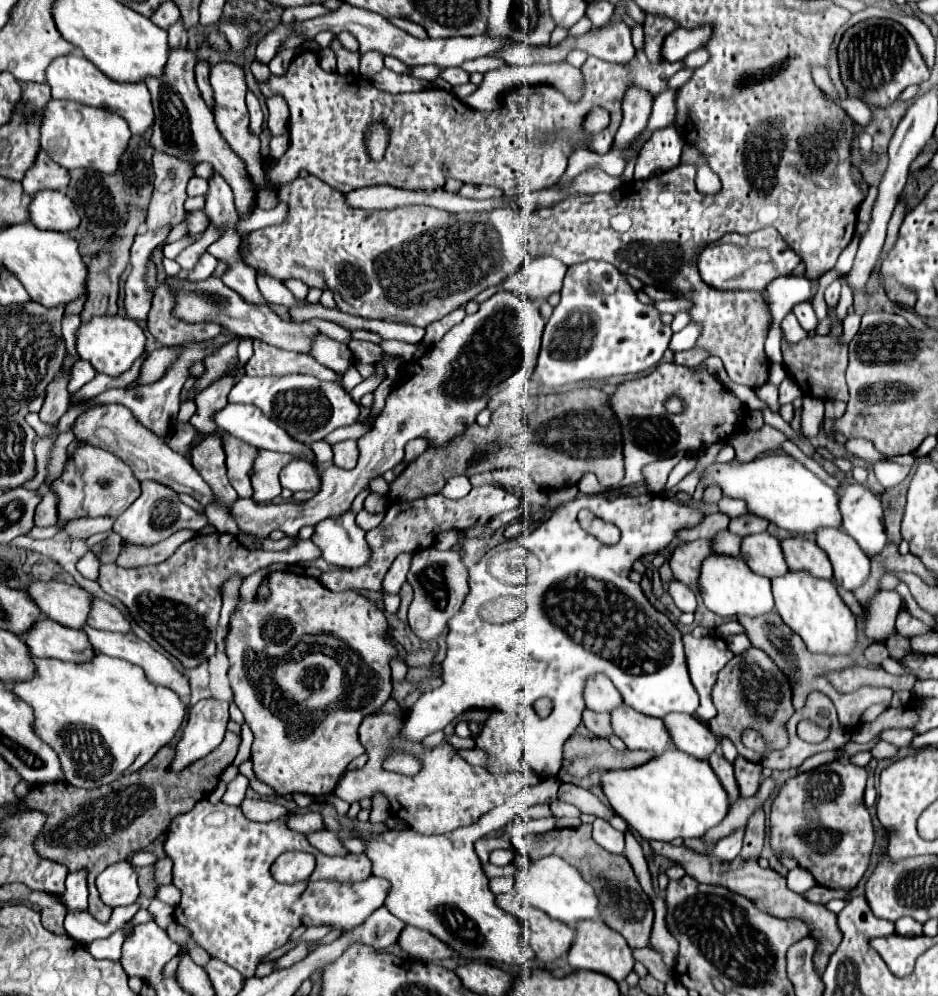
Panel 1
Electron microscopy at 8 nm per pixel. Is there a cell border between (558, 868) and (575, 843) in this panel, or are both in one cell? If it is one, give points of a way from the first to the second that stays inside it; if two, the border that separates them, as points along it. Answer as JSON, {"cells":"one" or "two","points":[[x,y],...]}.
{"cells":"two","points":[[522,855],[529,857],[533,862],[550,855],[560,856],[570,865],[576,866],[582,877],[594,887]]}

